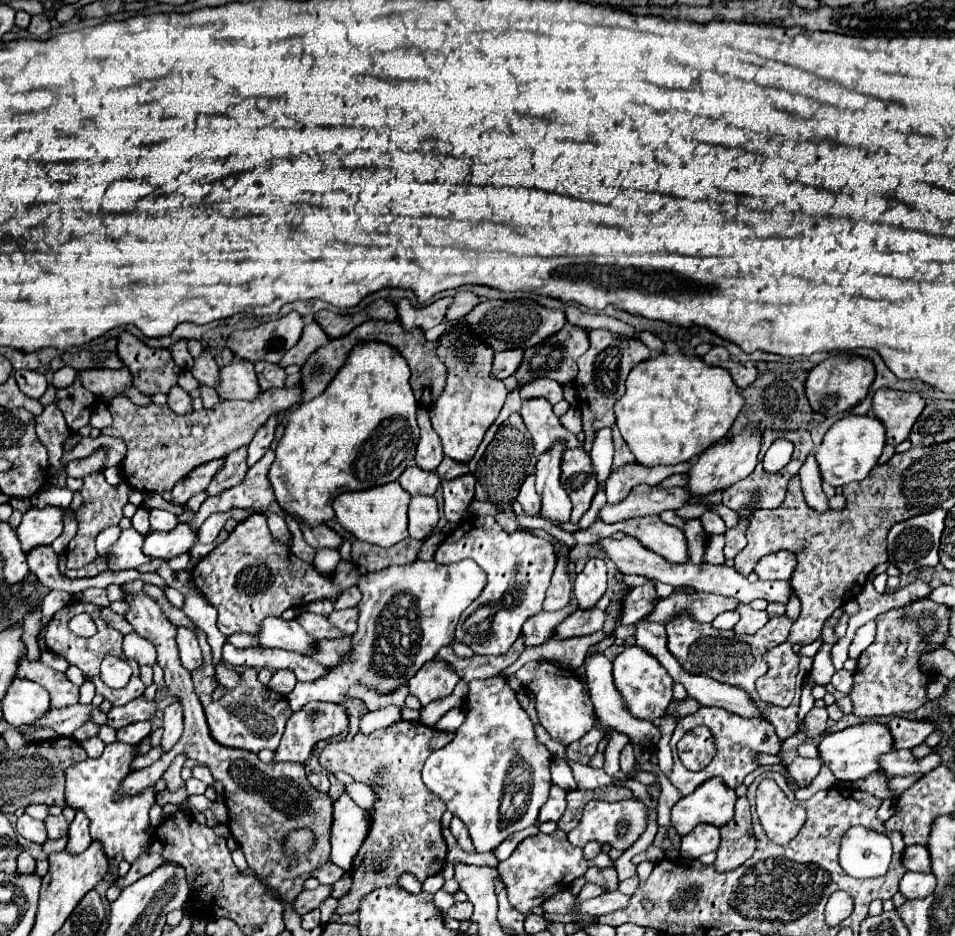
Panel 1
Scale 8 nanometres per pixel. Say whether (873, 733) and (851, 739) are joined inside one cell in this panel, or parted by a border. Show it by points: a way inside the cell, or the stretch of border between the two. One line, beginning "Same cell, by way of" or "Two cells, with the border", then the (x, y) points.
Same cell, by way of (862, 736)

